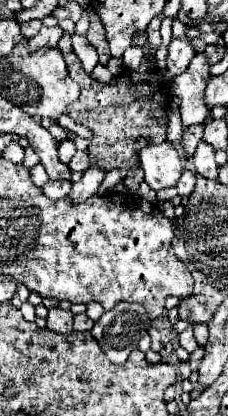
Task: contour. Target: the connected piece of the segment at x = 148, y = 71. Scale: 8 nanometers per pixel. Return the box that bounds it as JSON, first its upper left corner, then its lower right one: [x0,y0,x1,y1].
[58,34,170,178]

